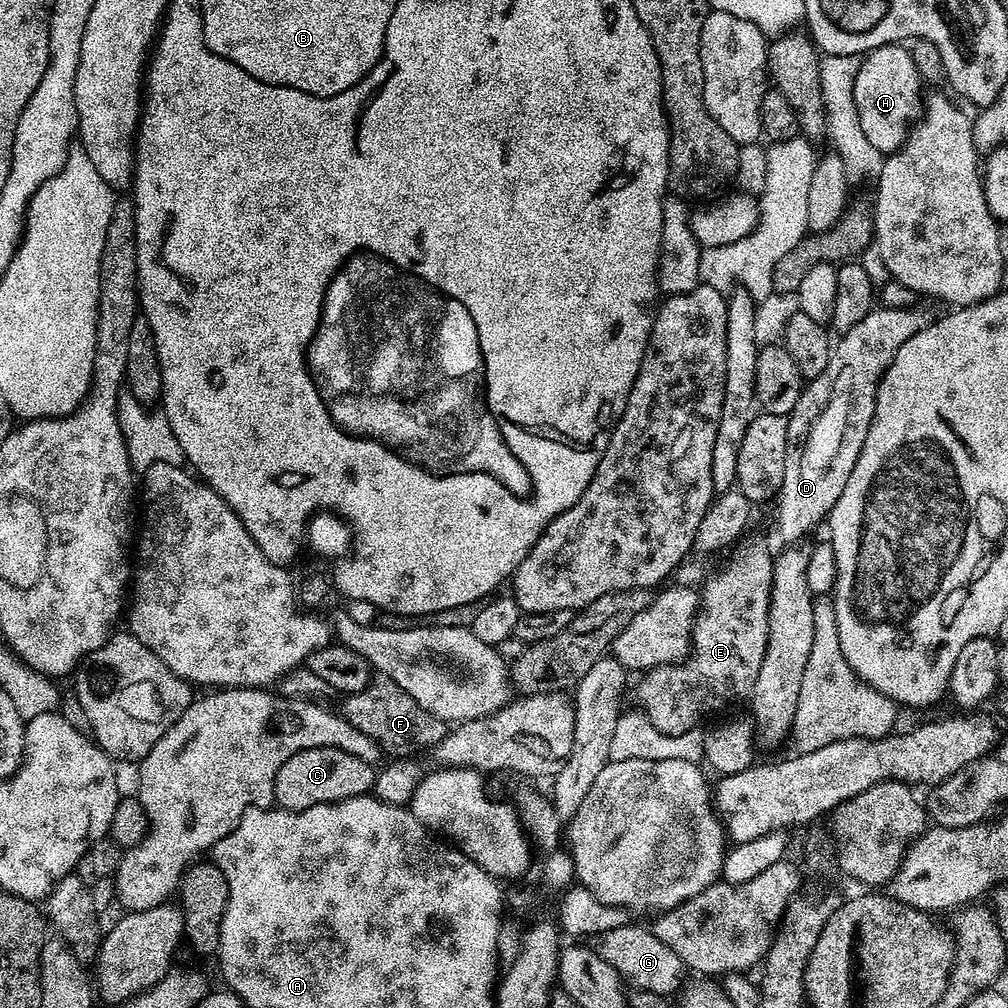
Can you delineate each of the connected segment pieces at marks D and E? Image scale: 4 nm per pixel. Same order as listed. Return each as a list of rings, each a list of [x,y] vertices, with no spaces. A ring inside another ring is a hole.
[[[878,306],[868,312],[857,325],[844,332],[833,345],[830,362],[827,370],[833,375],[837,375],[833,381],[833,395],[830,404],[824,408],[822,414],[816,418],[808,434],[807,443],[804,444],[801,461],[796,458],[786,458],[786,469],[783,475],[782,486],[776,499],[776,524],[781,538],[786,544],[796,544],[802,539],[816,524],[820,523],[831,512],[841,497],[842,490],[849,481],[850,473],[854,470],[854,463],[861,454],[862,444],[869,433],[870,422],[873,421],[874,410],[877,402],[877,386],[884,376],[885,370],[894,355],[914,334],[920,332],[928,323],[931,323],[932,316],[926,311],[913,306],[910,308],[886,308]]]
[[[740,542],[735,545],[734,553],[737,552],[728,562],[728,565],[721,570],[717,576],[709,575],[699,589],[698,597],[700,609],[696,620],[692,623],[692,642],[690,645],[690,655],[681,660],[678,664],[660,664],[656,668],[649,668],[643,673],[644,676],[636,684],[636,700],[639,711],[644,717],[657,728],[662,734],[667,736],[683,737],[683,732],[691,733],[696,723],[703,716],[708,716],[711,712],[720,712],[727,704],[732,704],[735,700],[751,697],[754,682],[758,682],[758,670],[762,670],[762,658],[766,658],[766,642],[768,641],[768,615],[770,614],[770,598],[772,597],[772,565],[774,563],[773,553],[768,553],[768,548],[764,544],[744,544]]]

